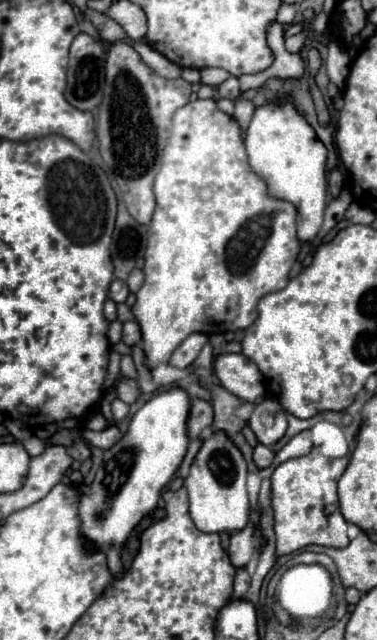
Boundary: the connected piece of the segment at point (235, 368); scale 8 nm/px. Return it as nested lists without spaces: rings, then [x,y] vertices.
[[[222,353],[214,361],[216,375],[224,389],[248,403],[258,403],[264,397],[264,381],[254,361],[248,361],[244,355]]]

